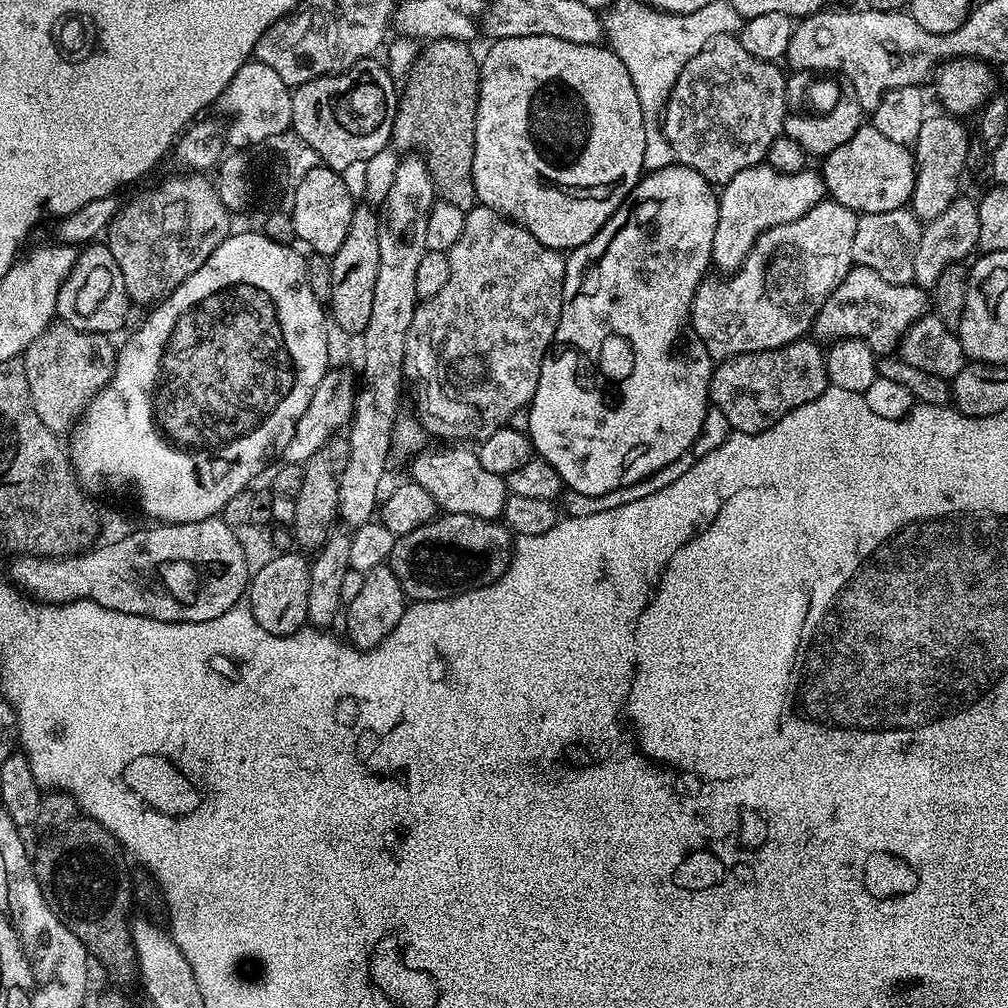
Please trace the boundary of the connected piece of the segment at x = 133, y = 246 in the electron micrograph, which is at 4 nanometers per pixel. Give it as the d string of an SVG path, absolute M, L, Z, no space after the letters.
M204 174L185 175L172 176L157 188L134 197L109 222L106 243L110 254L114 254L114 262L118 262L118 270L122 270L122 282L126 282L128 299L133 305L155 306L165 300L175 288L186 282L186 278L190 278L190 274L194 274L194 270L198 270L198 266L202 266L202 262L206 262L206 258L210 258L212 251L233 231L233 217L221 202L213 181L208 181Z

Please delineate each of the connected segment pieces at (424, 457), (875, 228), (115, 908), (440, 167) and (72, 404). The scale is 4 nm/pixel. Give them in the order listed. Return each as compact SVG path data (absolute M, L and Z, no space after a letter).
M429 447L415 453L410 460L411 479L434 498L437 509L454 514L474 514L474 518L500 520L504 514L504 503L510 495L505 477L485 470L471 447L456 447L460 448Z
M911 207L886 210L882 214L863 213L858 219L858 230L854 230L853 265L874 270L874 274L882 274L886 282L891 284L911 284L914 281L914 254L918 254L918 242L922 231L921 221L912 213Z
M77 818L68 823L68 825L59 830L53 831L44 841L41 842L37 848L34 848L34 855L31 857L32 869L36 875L38 886L42 890L42 894L46 898L46 902L51 904L56 909L56 916L61 920L70 930L70 934L74 934L74 938L78 938L84 944L84 948L88 951L89 957L93 961L96 960L102 967L108 971L108 976L113 980L113 985L124 986L120 984L128 984L131 980L135 981L138 976L138 969L136 966L136 951L134 950L134 942L132 941L132 929L130 927L130 915L128 911L132 908L132 880L128 877L128 864L125 853L122 851L120 843L114 836L110 834L110 830L102 827L97 820L89 820L87 818Z
M430 40L419 49L412 68L402 80L391 138L397 149L419 150L428 164L435 195L463 210L478 204L472 171L480 66L478 56L468 48L462 40Z
M53 322L34 338L34 342L30 342L22 359L26 366L26 383L30 385L30 398L38 418L42 418L42 426L57 434L67 433L77 423L88 401L108 385L118 355L117 345L108 340L111 339L99 332L83 332L74 330L69 324Z

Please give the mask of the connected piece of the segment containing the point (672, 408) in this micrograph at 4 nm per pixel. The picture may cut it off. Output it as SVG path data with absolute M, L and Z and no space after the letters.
M673 162L669 168L641 175L632 188L632 193L618 206L618 210L604 224L601 239L608 241L606 248L585 246L575 249L565 261L564 294L560 321L556 327L556 338L542 362L542 374L538 378L538 390L534 394L528 413L527 433L532 437L532 447L545 460L558 470L569 489L581 492L584 496L604 496L607 492L616 492L619 488L628 488L635 480L644 480L663 468L668 468L683 452L691 449L694 438L702 426L702 418L707 414L708 382L712 379L714 361L702 338L690 327L692 300L696 290L705 279L704 271L712 264L714 250L714 230L718 222L720 205L713 185L708 183L698 170L687 168L685 164Z

